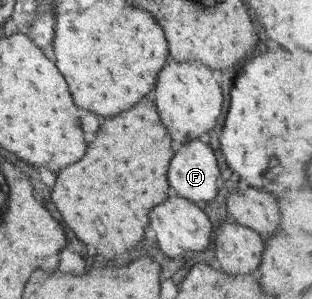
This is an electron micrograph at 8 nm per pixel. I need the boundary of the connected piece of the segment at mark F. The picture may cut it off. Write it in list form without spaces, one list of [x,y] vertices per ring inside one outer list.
[[[190,139],[173,155],[167,183],[183,199],[201,205],[213,201],[220,187],[219,167],[207,143]]]

